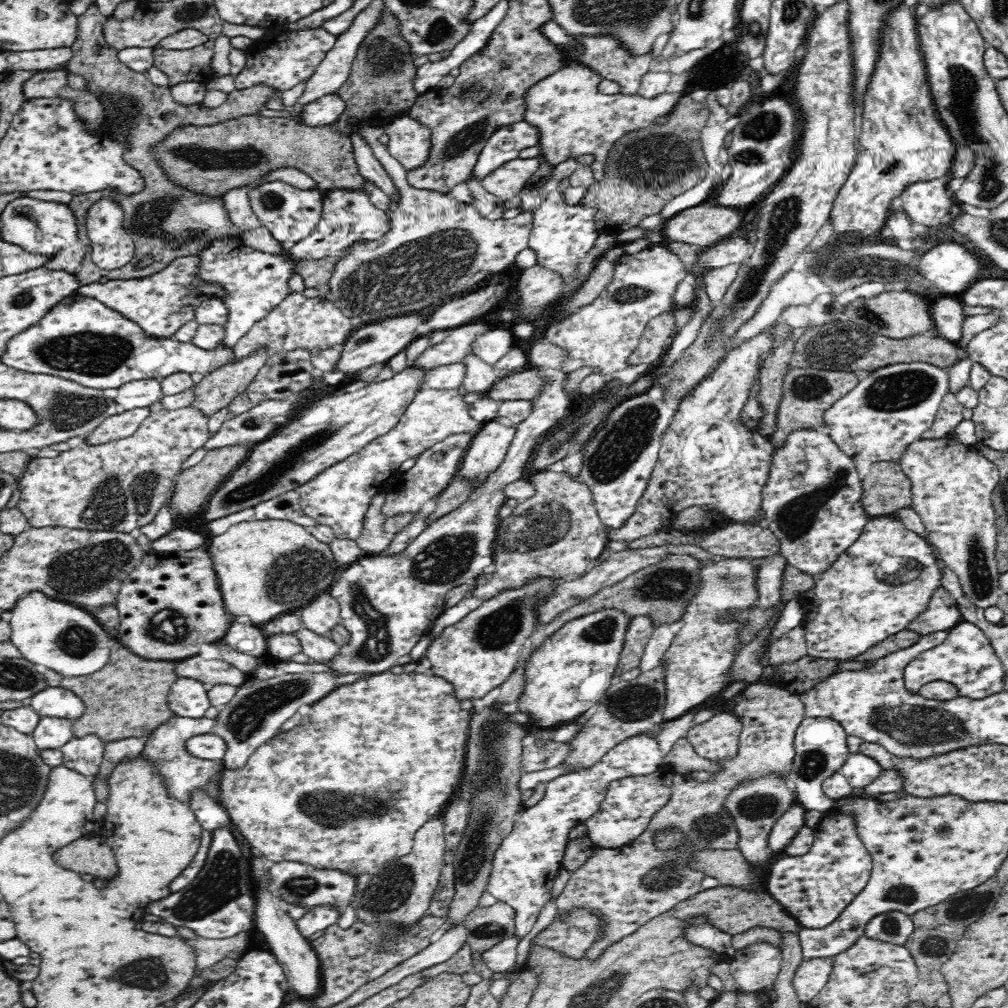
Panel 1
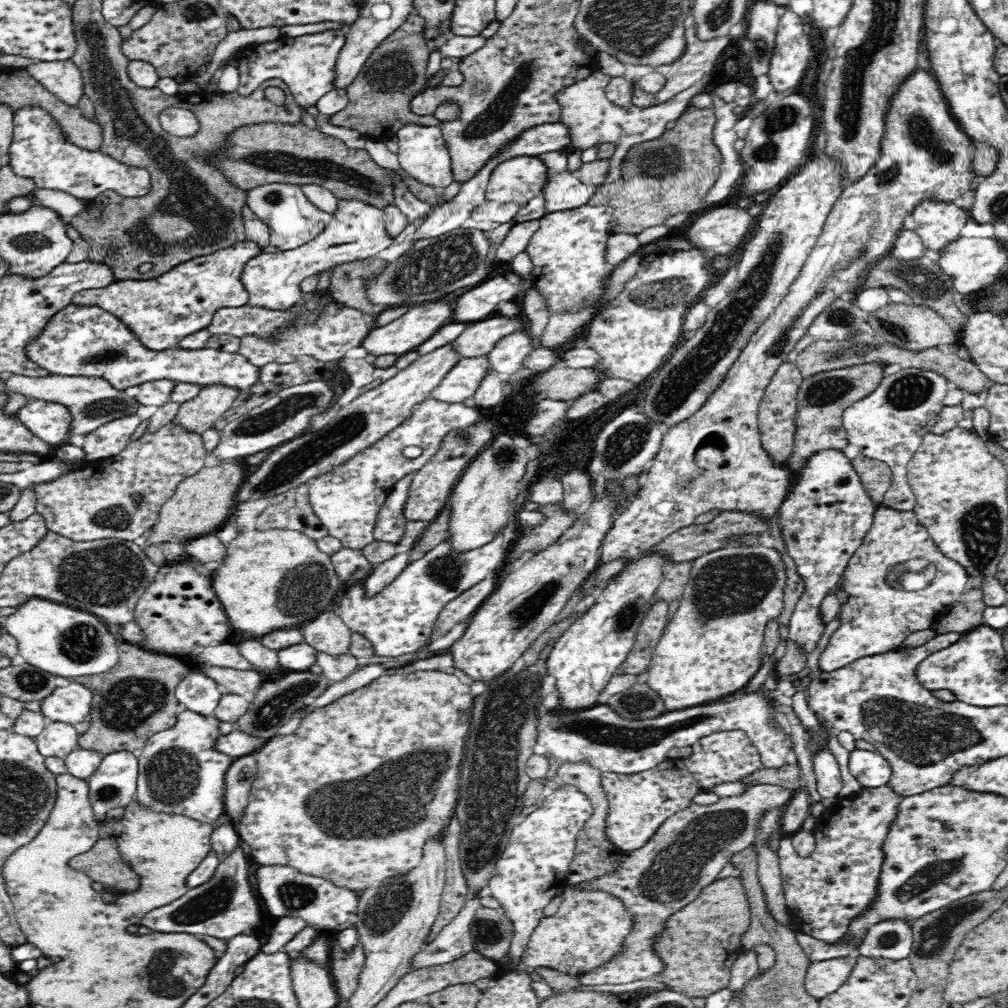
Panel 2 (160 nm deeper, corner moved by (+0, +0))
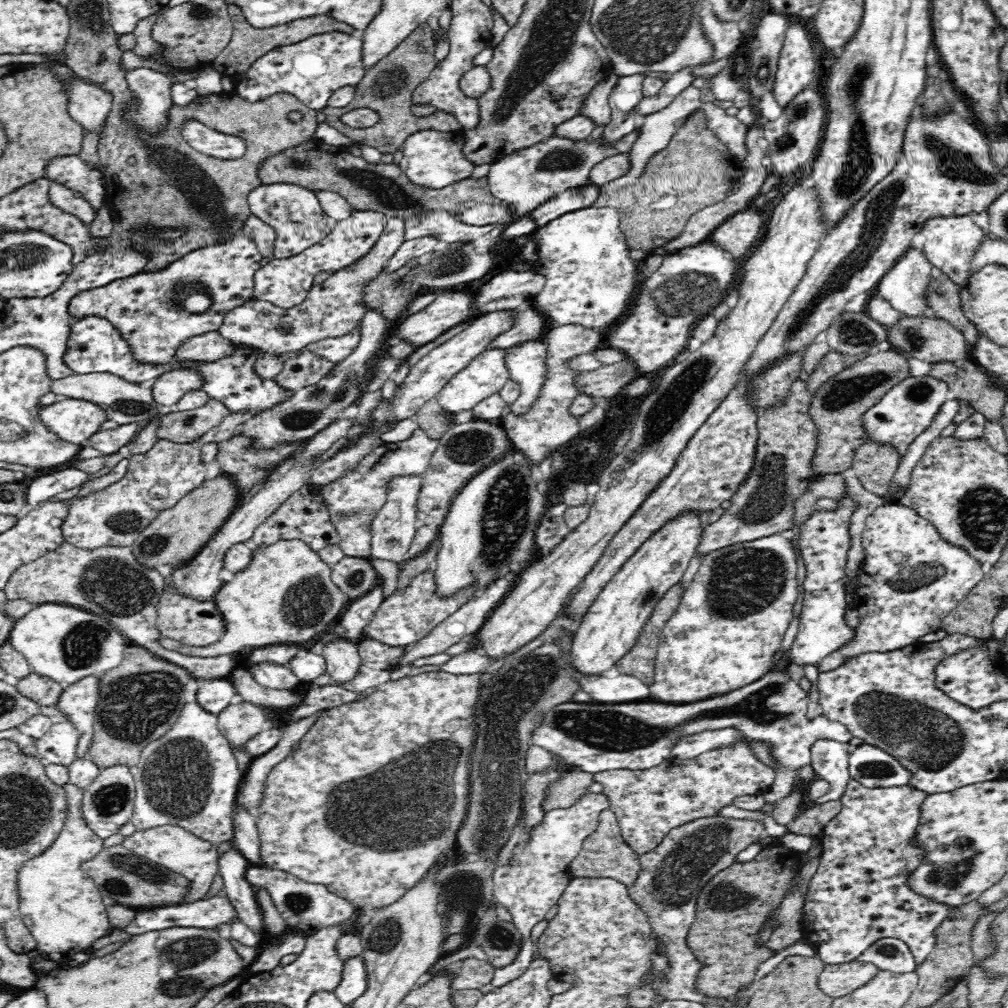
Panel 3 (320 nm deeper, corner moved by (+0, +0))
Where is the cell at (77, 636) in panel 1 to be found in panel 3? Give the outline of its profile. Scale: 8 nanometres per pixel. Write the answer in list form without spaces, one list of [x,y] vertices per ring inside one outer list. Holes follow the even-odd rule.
[[[44,603],[15,621],[8,642],[22,653],[34,673],[67,686],[85,676],[103,675],[124,658],[128,638],[100,615],[72,605]]]

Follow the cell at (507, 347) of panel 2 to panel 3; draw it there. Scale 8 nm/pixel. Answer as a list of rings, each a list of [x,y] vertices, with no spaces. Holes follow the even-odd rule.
[[[542,340],[507,348],[505,359],[510,370],[510,379],[521,386],[520,396],[508,406],[507,411],[512,411],[514,415],[525,415],[532,410],[548,380],[545,364],[547,352],[548,345]]]

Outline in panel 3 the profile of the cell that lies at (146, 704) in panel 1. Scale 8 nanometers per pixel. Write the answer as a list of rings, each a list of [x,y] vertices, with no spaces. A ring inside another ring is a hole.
[[[131,643],[126,646],[124,654],[122,662],[116,668],[101,675],[100,700],[97,702],[93,720],[94,737],[88,752],[88,759],[100,770],[112,766],[126,766],[129,769],[138,766],[144,748],[154,740],[159,740],[176,724],[181,710],[187,703],[186,696],[196,696],[196,688],[192,686],[196,678],[180,665],[172,664],[153,655],[148,649]]]

